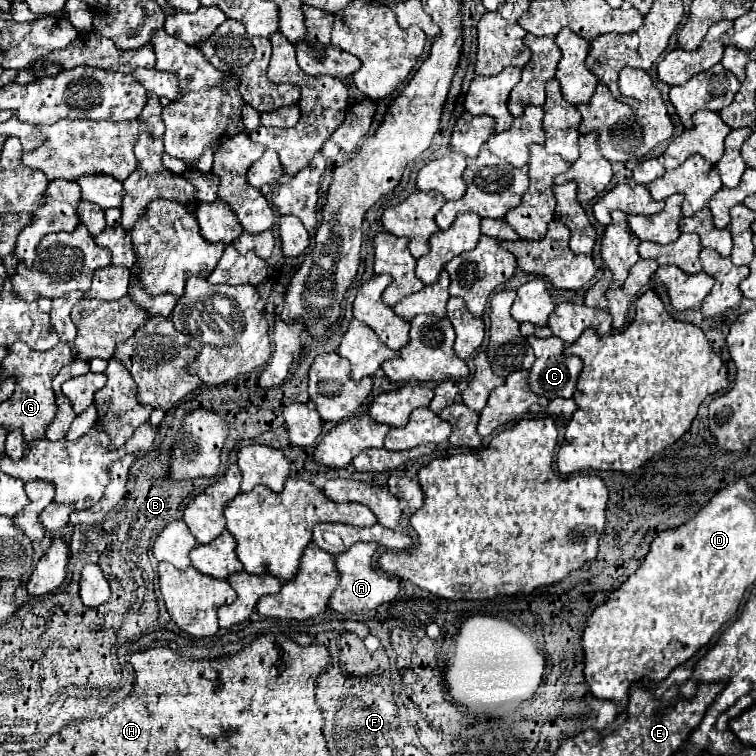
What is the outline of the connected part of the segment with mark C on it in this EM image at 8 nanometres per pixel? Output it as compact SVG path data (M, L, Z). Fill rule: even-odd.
M532 335L528 337L528 343L536 355L528 377L532 391L546 399L570 399L576 391L576 381L582 371L582 359L574 355L562 355L564 345L558 337L538 339Z

